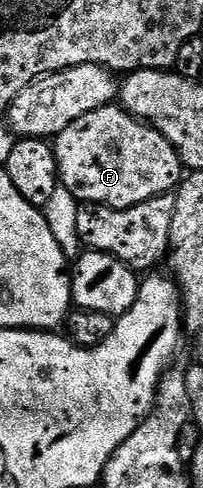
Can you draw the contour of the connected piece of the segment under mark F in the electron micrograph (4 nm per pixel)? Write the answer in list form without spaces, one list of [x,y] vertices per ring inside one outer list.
[[[120,105],[100,107],[67,125],[55,137],[60,186],[65,187],[81,203],[101,203],[105,207],[134,207],[157,195],[168,195],[183,178],[183,164],[177,151],[148,123],[142,123]]]

